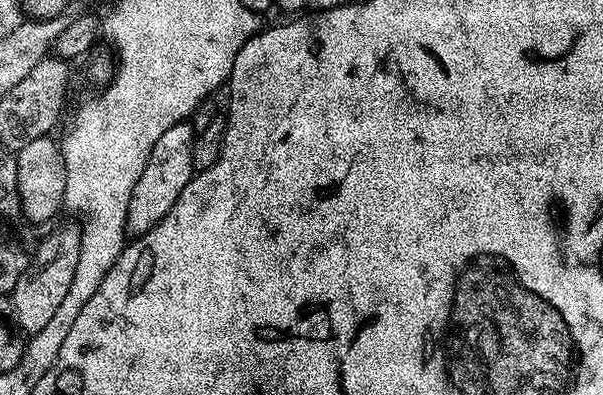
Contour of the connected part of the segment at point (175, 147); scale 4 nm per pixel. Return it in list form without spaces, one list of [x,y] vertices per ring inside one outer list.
[[[189,120],[176,123],[176,127],[168,127],[148,155],[148,163],[144,163],[144,171],[140,171],[140,179],[136,179],[136,187],[132,191],[132,199],[128,199],[128,219],[126,231],[130,235],[141,235],[156,227],[164,215],[176,203],[180,191],[188,187],[188,183],[195,175],[192,167],[192,143],[195,128]]]

